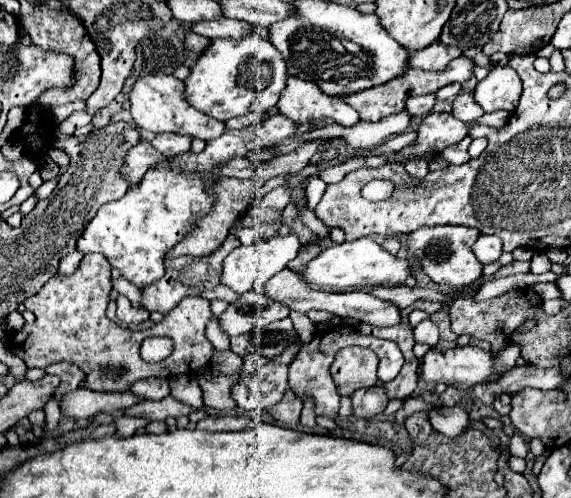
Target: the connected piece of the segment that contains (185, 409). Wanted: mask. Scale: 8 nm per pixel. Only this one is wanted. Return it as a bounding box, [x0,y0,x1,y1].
[128,396,194,420]

